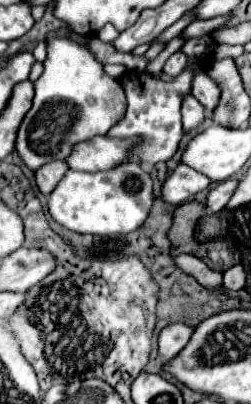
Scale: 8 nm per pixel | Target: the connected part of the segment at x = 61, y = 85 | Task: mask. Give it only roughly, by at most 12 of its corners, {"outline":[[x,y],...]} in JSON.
{"outline":[[48,39],[16,151],[32,171],[128,107],[86,43]]}

